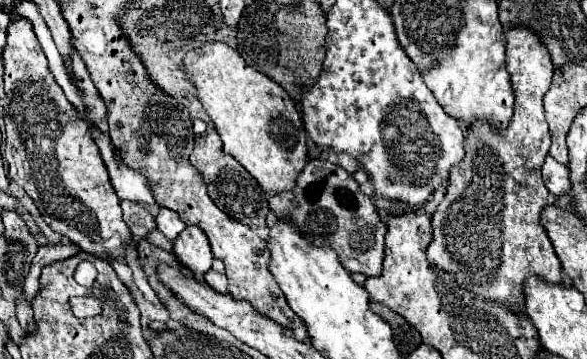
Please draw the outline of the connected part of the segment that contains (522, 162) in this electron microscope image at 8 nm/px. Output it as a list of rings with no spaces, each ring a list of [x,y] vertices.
[[[514,27],[506,33],[506,69],[510,73],[512,91],[516,97],[512,123],[502,133],[492,133],[492,129],[478,121],[468,127],[468,137],[464,141],[466,157],[452,167],[448,179],[448,191],[444,201],[432,215],[432,241],[426,249],[428,263],[450,275],[464,289],[470,289],[476,297],[494,301],[498,305],[510,307],[516,315],[526,315],[524,281],[532,275],[548,283],[562,283],[562,267],[556,251],[540,225],[540,213],[548,205],[548,189],[542,181],[540,167],[550,149],[550,131],[544,117],[542,99],[552,83],[552,61],[538,37],[526,27]]]

